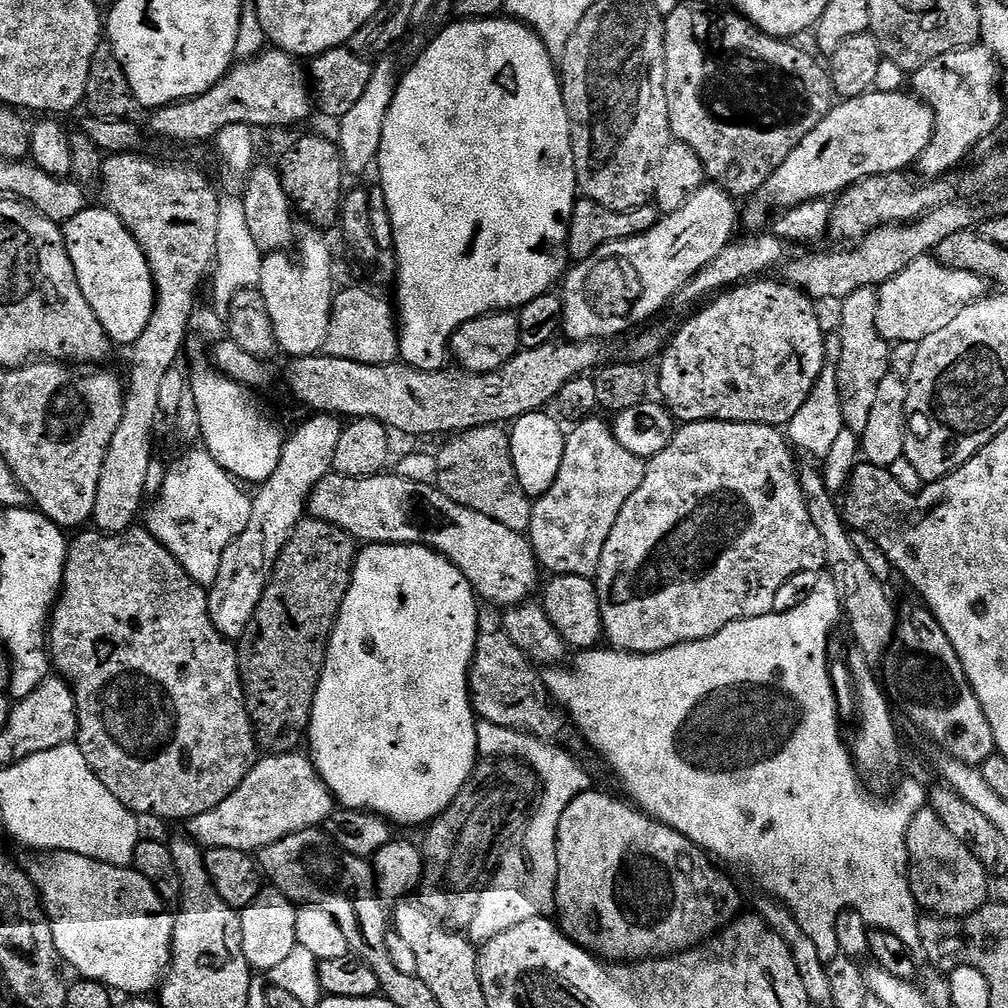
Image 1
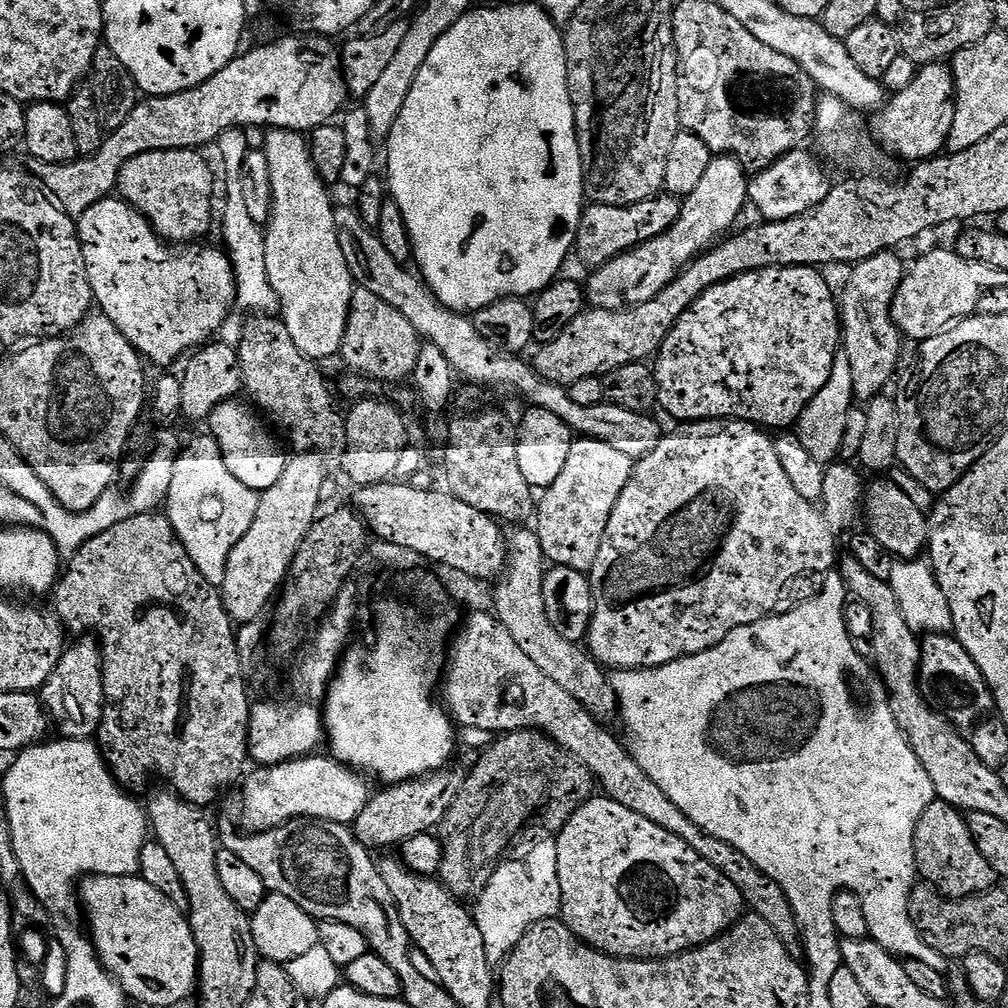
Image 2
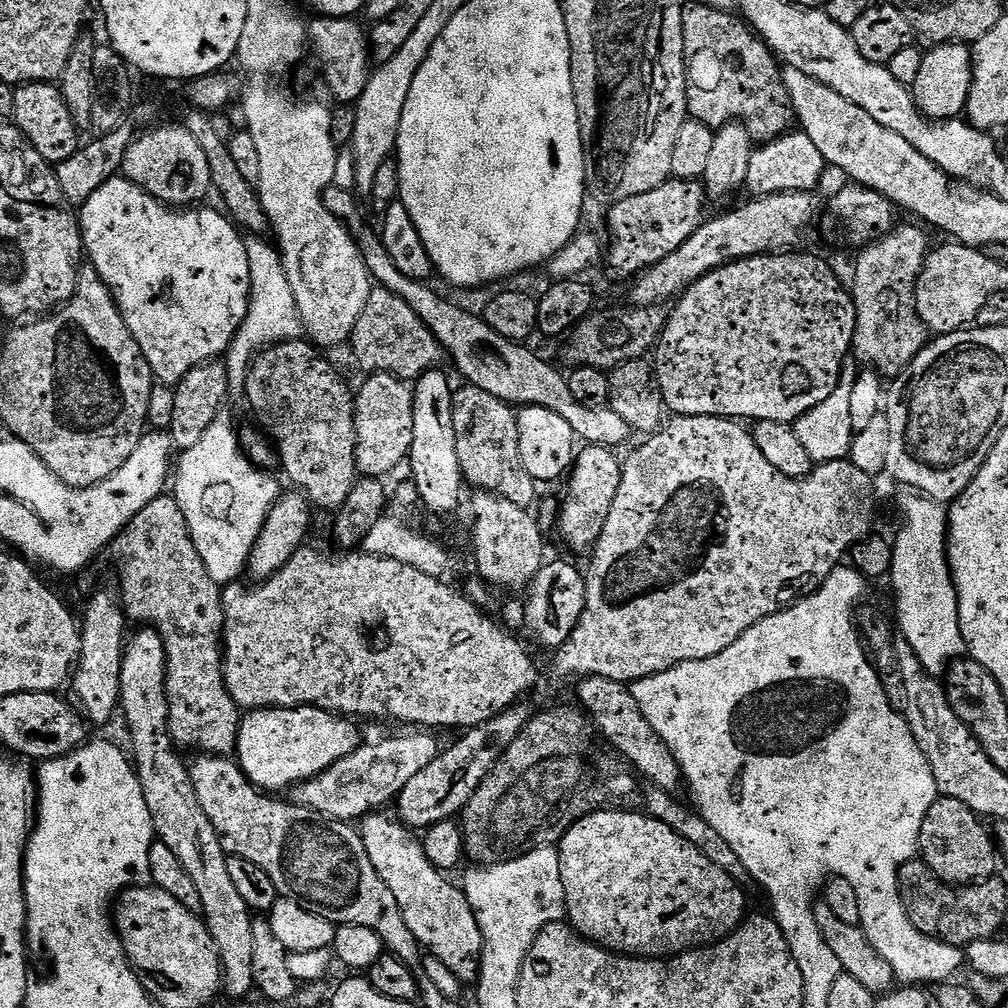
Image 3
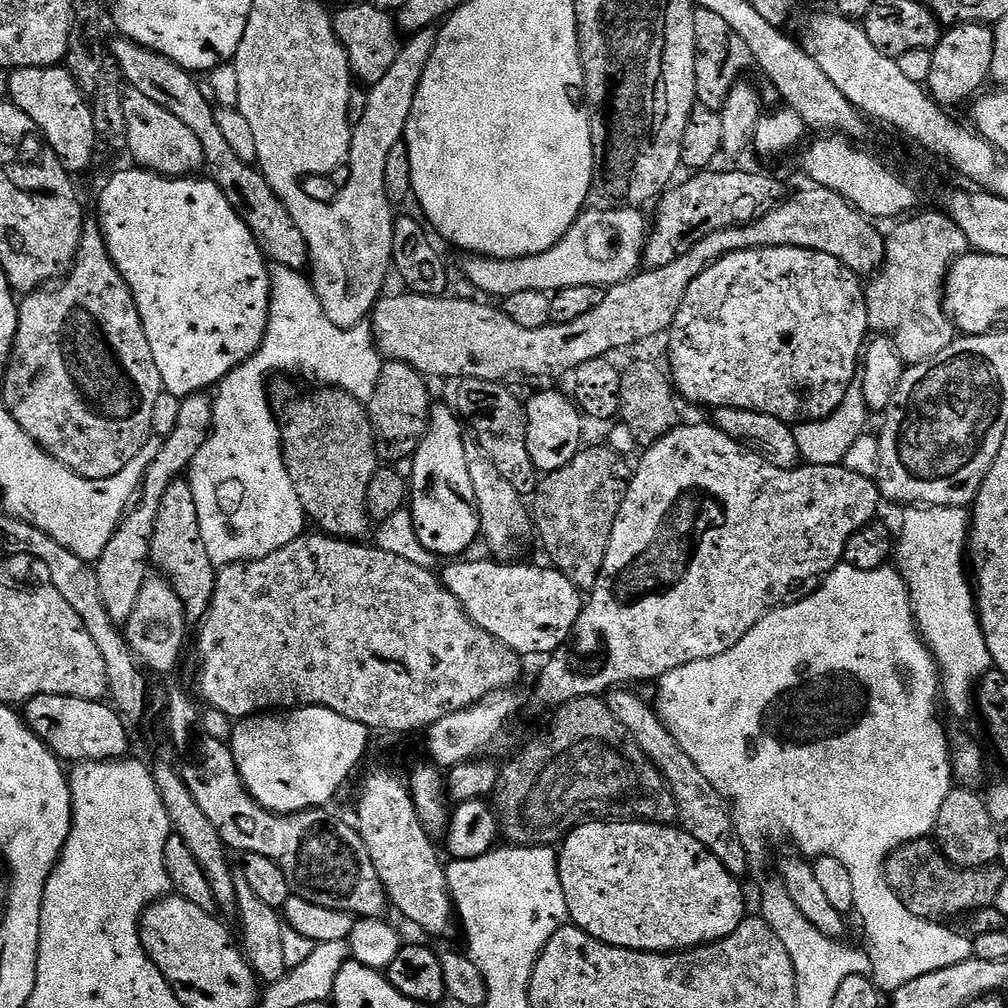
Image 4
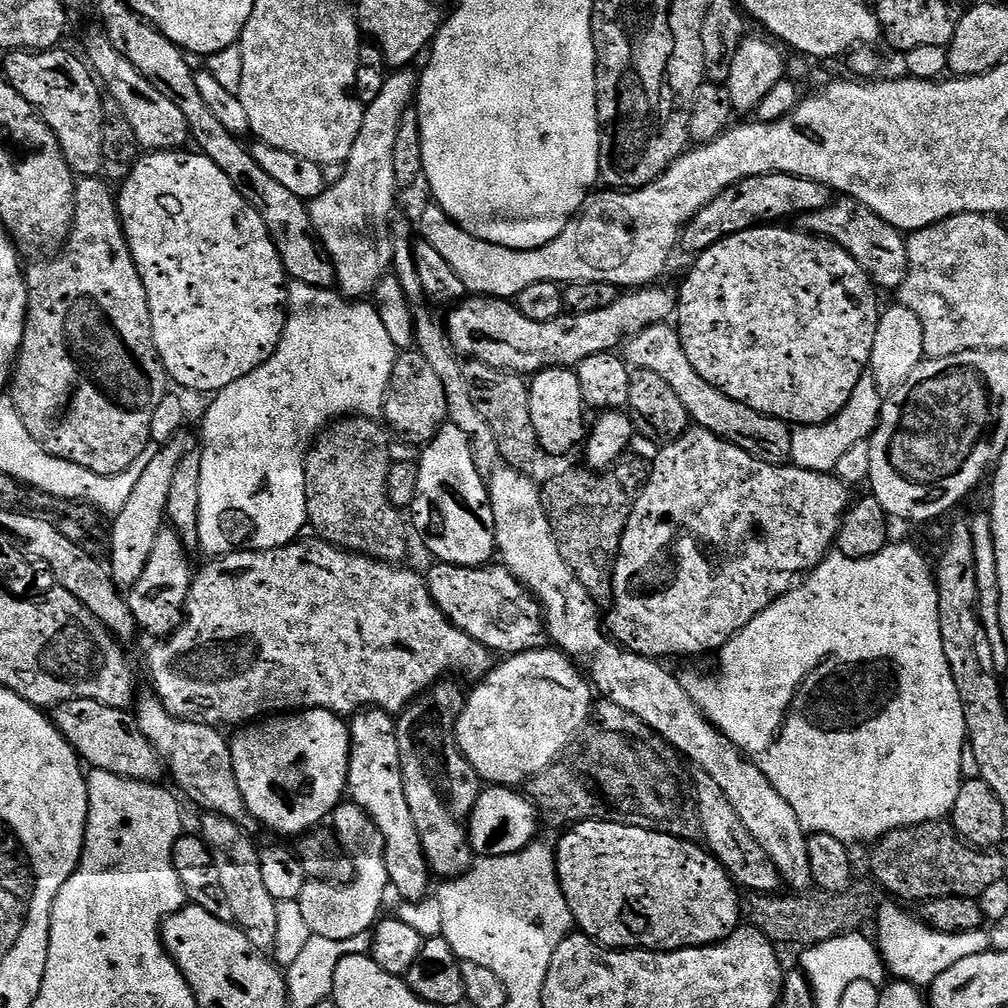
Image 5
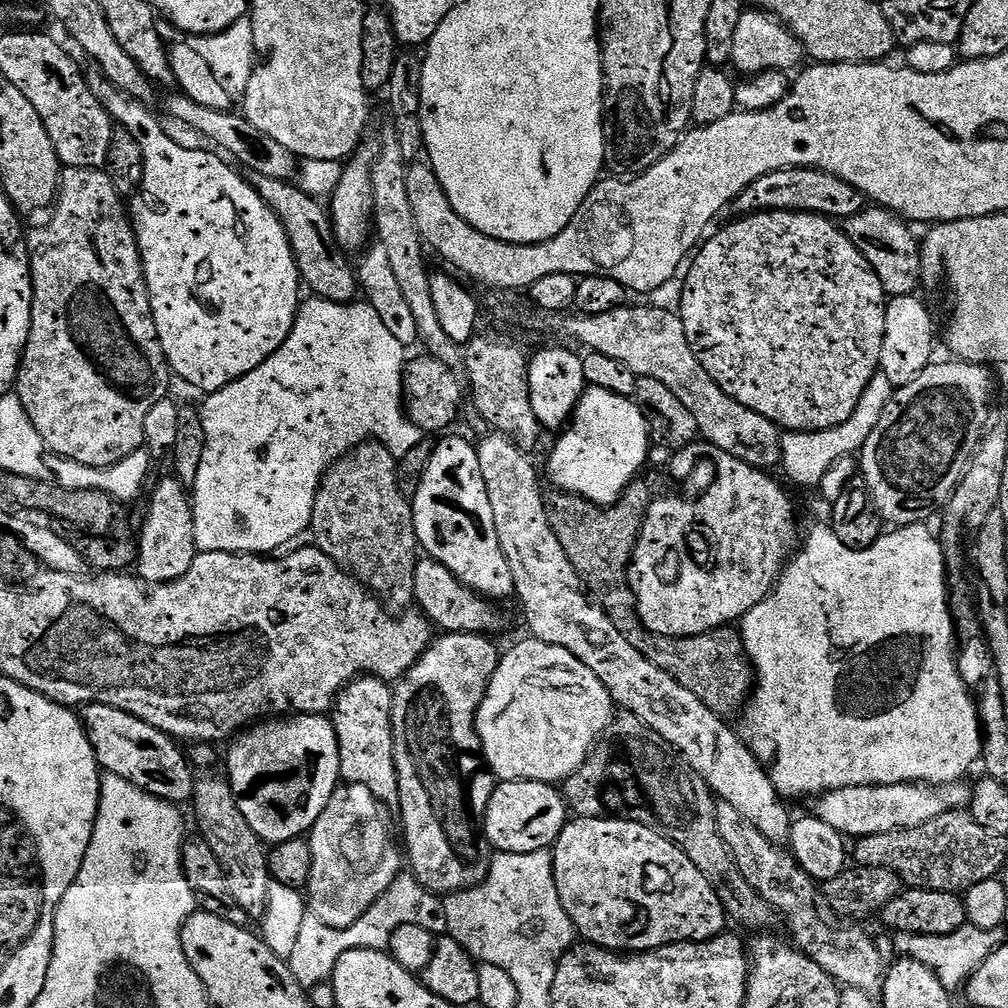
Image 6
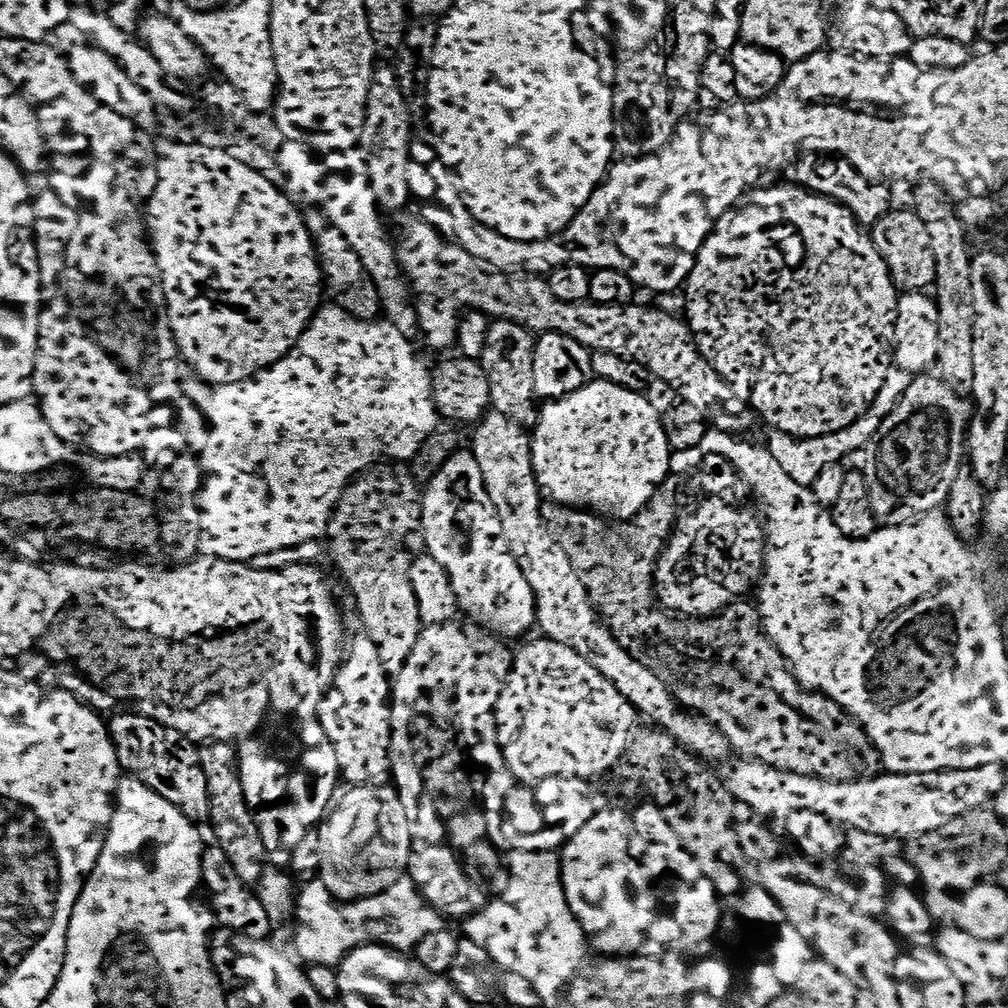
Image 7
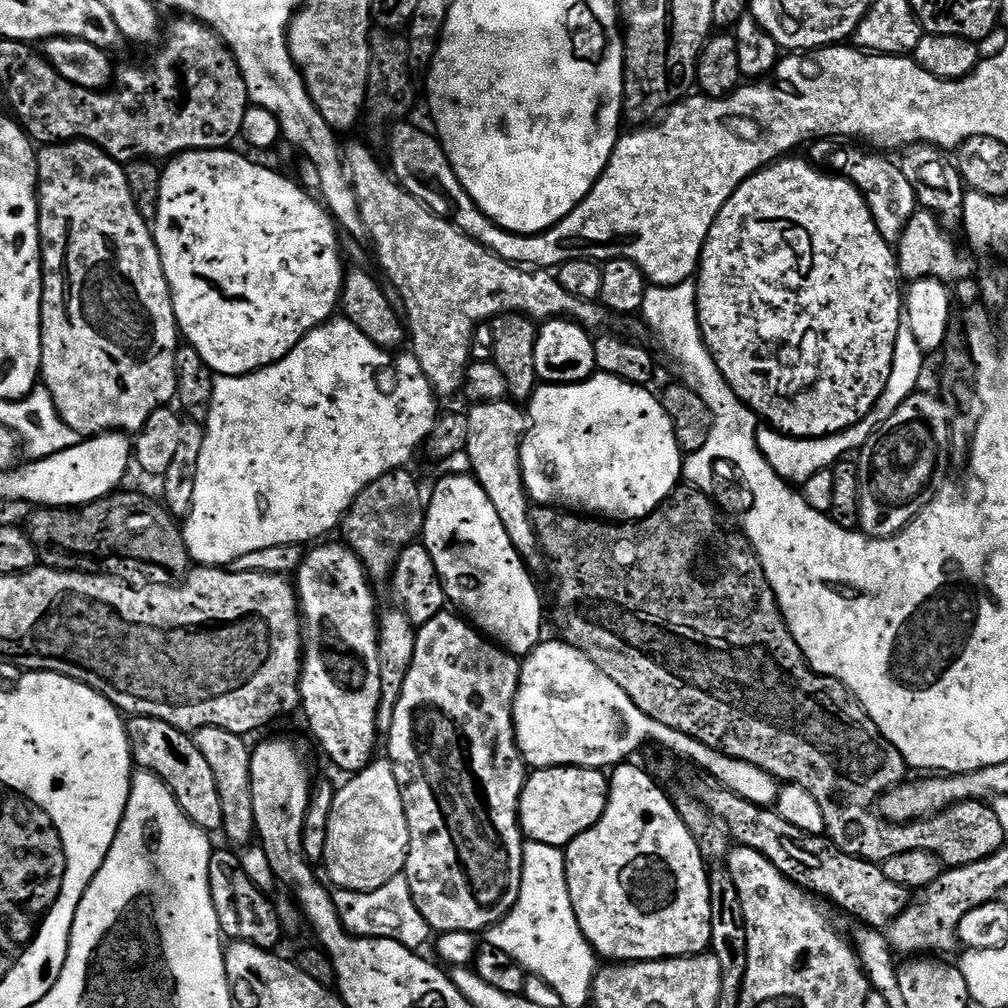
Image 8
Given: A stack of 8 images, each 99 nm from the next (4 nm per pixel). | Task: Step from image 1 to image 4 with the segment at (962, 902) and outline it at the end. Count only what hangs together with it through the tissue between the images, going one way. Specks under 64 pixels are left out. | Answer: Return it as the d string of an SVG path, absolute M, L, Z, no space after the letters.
M964 786L953 787L952 792L942 802L942 810L938 810L934 840L951 864L957 868L987 869L987 864L995 865L1000 858L1000 834L992 813L988 810L985 797Z

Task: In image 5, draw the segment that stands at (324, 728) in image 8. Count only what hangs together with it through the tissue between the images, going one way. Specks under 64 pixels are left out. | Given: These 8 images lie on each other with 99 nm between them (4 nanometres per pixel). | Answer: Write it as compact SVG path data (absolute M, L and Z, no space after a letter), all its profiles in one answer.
M379 708L361 710L351 717L350 731L352 752L348 756L347 795L351 803L357 804L374 821L382 834L384 865L394 892L408 902L423 900L429 895L430 869L414 826L414 814L410 814L410 802L406 802L396 720Z

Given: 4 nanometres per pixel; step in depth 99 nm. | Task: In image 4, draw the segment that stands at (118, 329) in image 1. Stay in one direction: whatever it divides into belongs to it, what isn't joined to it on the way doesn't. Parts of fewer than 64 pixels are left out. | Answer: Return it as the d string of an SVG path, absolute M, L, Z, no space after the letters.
M131 167L114 173L101 190L98 224L110 258L132 292L164 391L179 398L204 394L260 349L272 301L270 264L244 219L211 178L173 178Z

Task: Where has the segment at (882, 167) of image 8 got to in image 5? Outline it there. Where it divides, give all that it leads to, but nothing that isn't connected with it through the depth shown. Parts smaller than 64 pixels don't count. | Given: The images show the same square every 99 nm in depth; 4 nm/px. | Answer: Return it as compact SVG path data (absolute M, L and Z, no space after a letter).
M781 172L751 176L745 180L739 180L734 186L730 186L725 192L718 194L718 198L714 198L714 202L705 206L684 227L682 248L692 252L691 254L699 254L717 244L722 238L733 236L747 228L791 221L788 220L791 216L799 218L814 210L822 210L826 205L831 204L833 199L832 189L827 188L822 182L814 182L810 178L798 178Z

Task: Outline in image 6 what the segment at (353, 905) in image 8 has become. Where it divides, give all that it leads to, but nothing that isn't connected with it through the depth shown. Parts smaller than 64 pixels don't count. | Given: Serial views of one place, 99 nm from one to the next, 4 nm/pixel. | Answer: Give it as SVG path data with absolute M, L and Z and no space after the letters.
M401 874L377 898L376 905L368 910L362 918L358 918L358 922L354 922L354 926L331 928L317 916L309 915L301 928L294 952L286 960L286 963L291 968L294 978L303 988L315 990L325 982L331 981L332 972L338 966L338 958L342 958L342 954L346 954L351 948L387 949L394 938L394 932L400 926L407 924L422 926L422 930L430 930L437 934L444 934L448 931L444 900L435 892L421 886L415 876Z

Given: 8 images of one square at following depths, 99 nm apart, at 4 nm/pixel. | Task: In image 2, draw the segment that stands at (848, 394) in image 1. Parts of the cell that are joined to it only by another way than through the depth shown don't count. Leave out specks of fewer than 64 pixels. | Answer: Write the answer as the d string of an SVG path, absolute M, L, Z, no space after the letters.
M892 250L880 252L855 265L851 269L852 277L844 288L844 296L842 292L838 300L839 307L842 309L842 350L846 358L850 358L850 375L854 378L854 397L857 401L864 400L860 402L870 402L875 396L881 395L900 364L902 333L892 317L892 303L898 294L900 283L904 281L906 264L903 264L896 255L897 253Z

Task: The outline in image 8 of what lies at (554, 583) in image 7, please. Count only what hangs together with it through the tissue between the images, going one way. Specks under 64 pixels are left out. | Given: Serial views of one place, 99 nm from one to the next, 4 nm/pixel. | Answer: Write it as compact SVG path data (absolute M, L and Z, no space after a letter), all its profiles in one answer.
M511 399L485 400L471 405L472 409L467 409L468 425L470 426L470 438L466 449L466 457L472 463L471 475L475 476L477 482L490 494L490 502L494 502L494 510L498 510L498 518L502 518L502 526L506 526L506 534L510 534L510 542L518 550L518 554L523 558L529 569L536 570L540 560L542 564L542 553L540 543L536 537L536 531L532 525L532 508L528 499L528 491L524 489L524 475L520 469L520 446L522 437L526 431L526 412L523 412L519 403Z

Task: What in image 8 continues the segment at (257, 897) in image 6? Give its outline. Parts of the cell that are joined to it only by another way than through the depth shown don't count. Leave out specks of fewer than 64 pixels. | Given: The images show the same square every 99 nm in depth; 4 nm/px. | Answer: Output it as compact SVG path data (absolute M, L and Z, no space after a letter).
M218 726L199 728L194 733L194 739L202 758L206 758L210 771L214 774L214 782L218 786L218 802L222 802L224 823L222 836L229 840L227 841L229 845L251 845L256 836L256 823L254 822L254 794L250 782L252 748L247 744L249 741L230 730L218 730Z

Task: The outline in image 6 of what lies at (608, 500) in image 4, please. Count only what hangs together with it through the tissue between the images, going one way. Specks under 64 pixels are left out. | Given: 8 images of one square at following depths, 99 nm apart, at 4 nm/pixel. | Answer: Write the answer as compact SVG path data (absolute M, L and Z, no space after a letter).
M640 478L633 480L624 491L624 495L616 503L607 506L592 504L588 500L583 500L581 496L571 496L568 492L553 491L553 496L549 495L544 502L548 521L558 542L562 542L562 550L566 550L566 558L570 558L574 570L584 581L585 589L610 618L610 622L618 626L618 630L628 639L630 646L634 646L634 650L638 650L650 662L654 662L654 666L666 670L666 674L670 674L682 686L686 686L686 690L690 690L690 694L694 694L706 706L710 706L710 710L714 710L719 716L732 718L736 711L737 715L745 707L746 701L754 691L754 669L744 650L743 635L735 627L725 626L697 636L656 636L644 629L644 624L636 613L636 599L632 587L628 585L628 568L632 564L632 555L640 538L648 507L652 505L654 499L653 493L648 493L648 488L642 481Z

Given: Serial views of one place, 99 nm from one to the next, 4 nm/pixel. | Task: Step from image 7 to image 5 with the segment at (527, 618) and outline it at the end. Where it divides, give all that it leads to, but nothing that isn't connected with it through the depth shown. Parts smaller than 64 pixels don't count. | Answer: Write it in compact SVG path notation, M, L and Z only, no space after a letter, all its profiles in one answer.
M443 424L435 436L423 445L424 453L418 456L418 490L410 509L410 524L420 535L420 540L436 555L441 564L457 564L463 568L483 568L497 551L494 510L488 500L486 480L474 466L474 454L470 454L470 442L458 426Z

